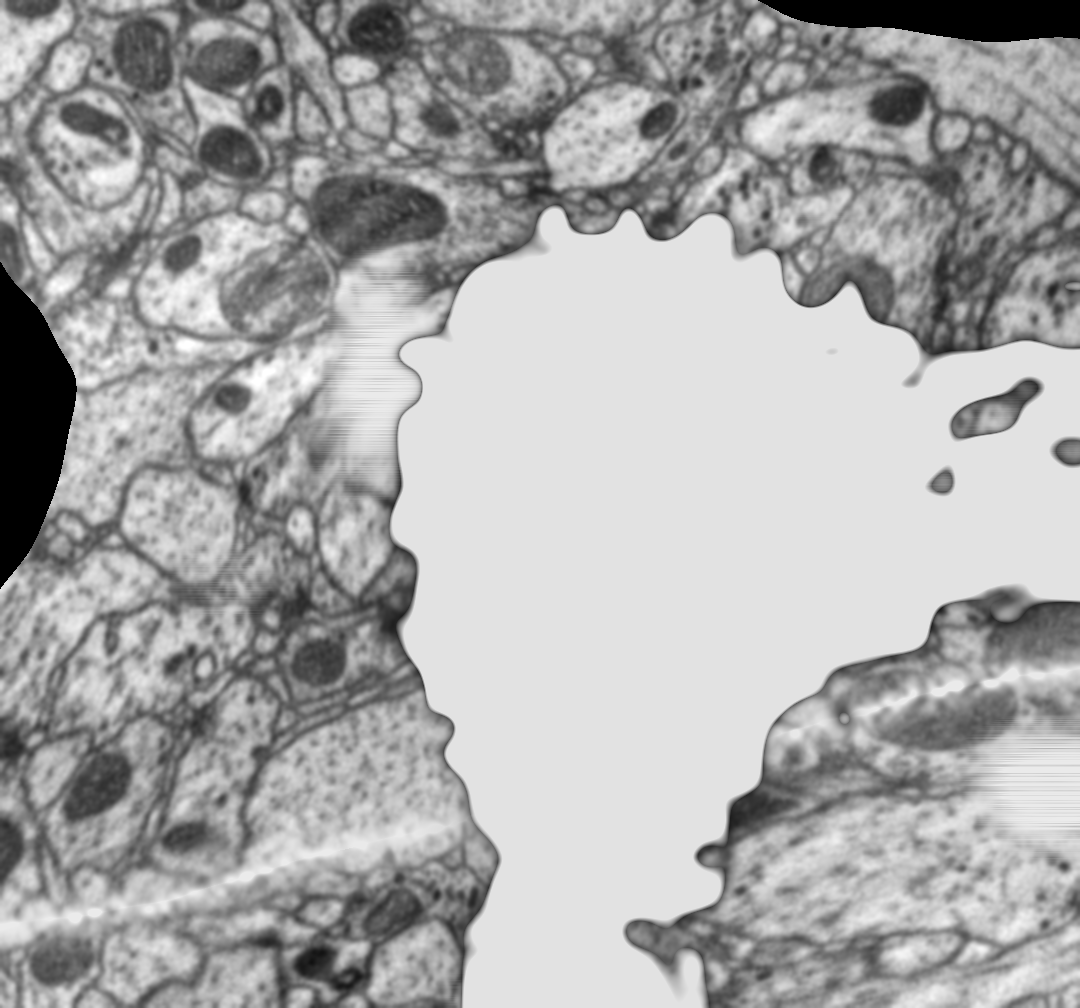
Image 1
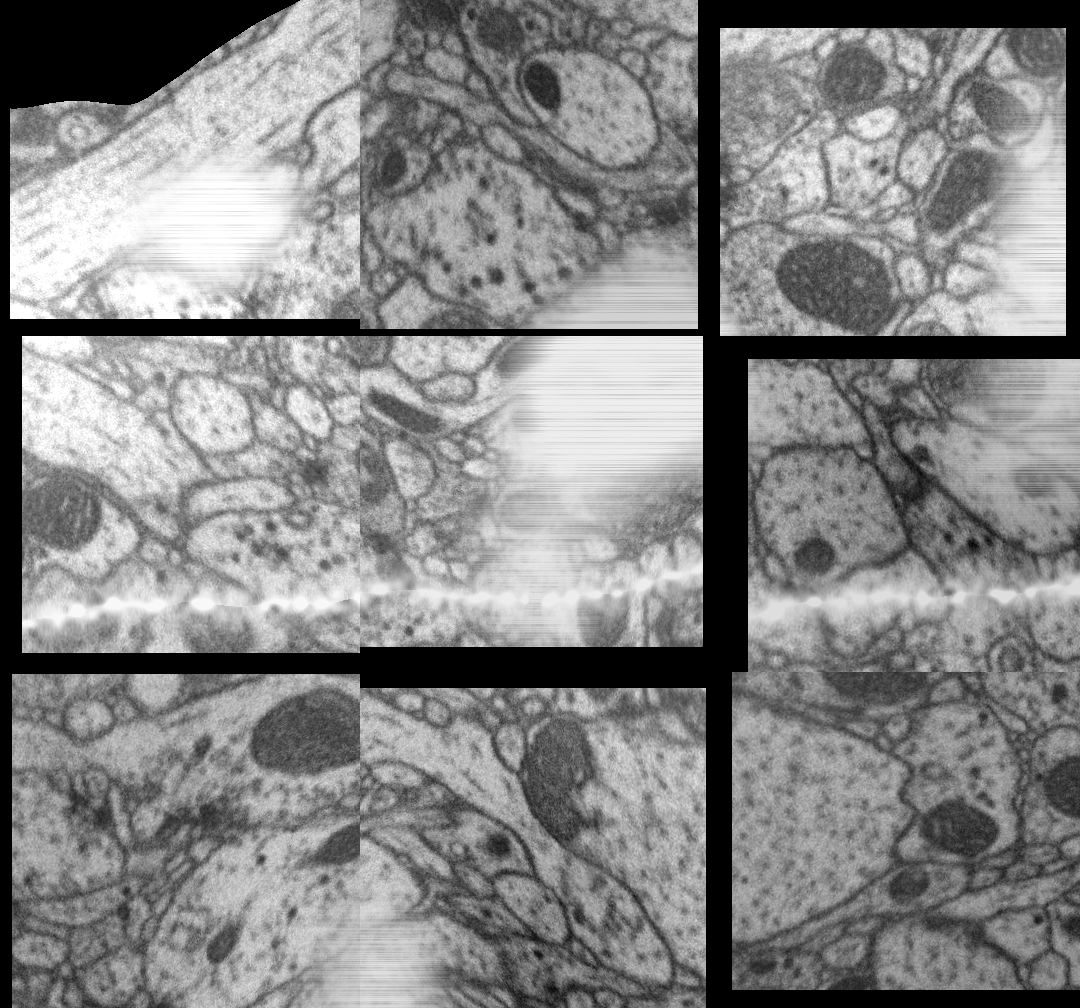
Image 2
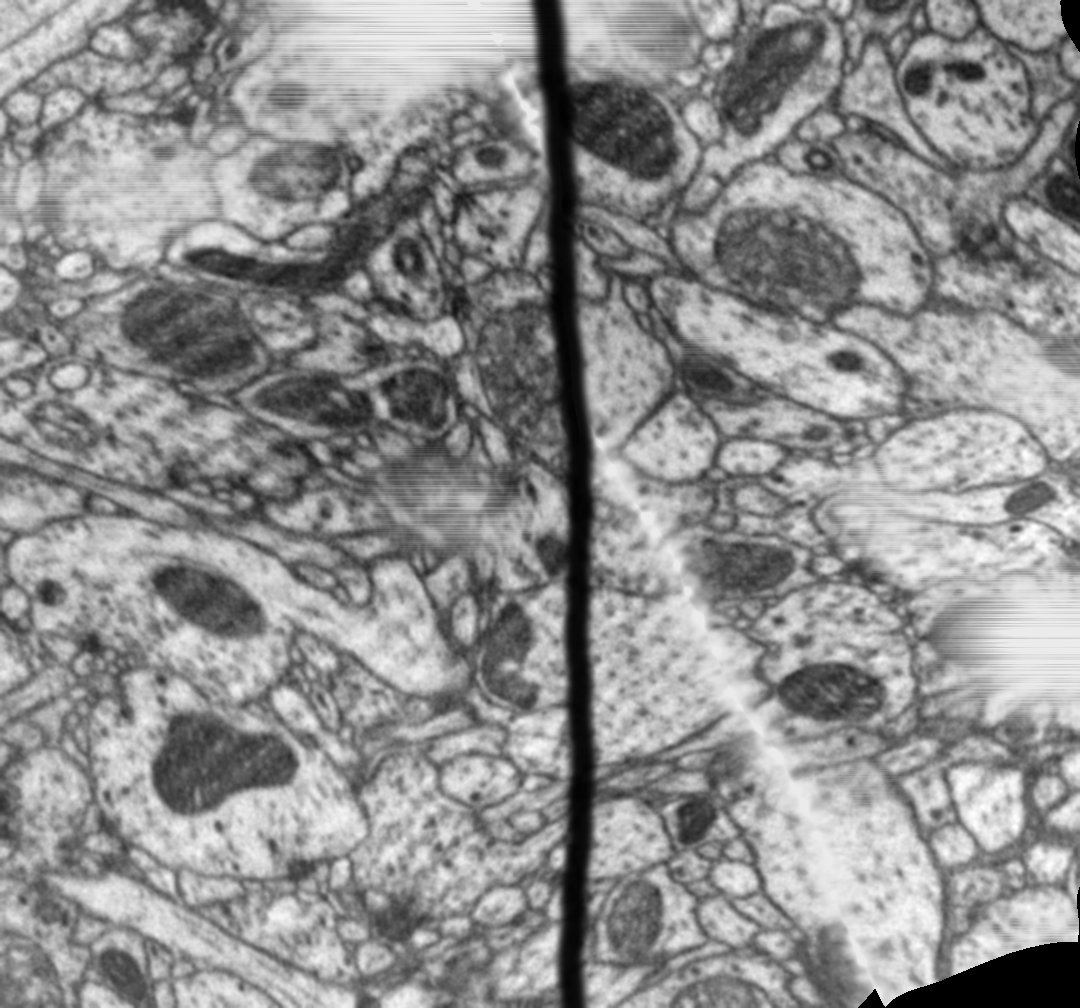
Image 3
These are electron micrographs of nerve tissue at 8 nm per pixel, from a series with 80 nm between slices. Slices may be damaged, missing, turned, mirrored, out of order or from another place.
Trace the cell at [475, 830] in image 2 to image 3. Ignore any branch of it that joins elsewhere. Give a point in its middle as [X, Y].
[486, 739]

